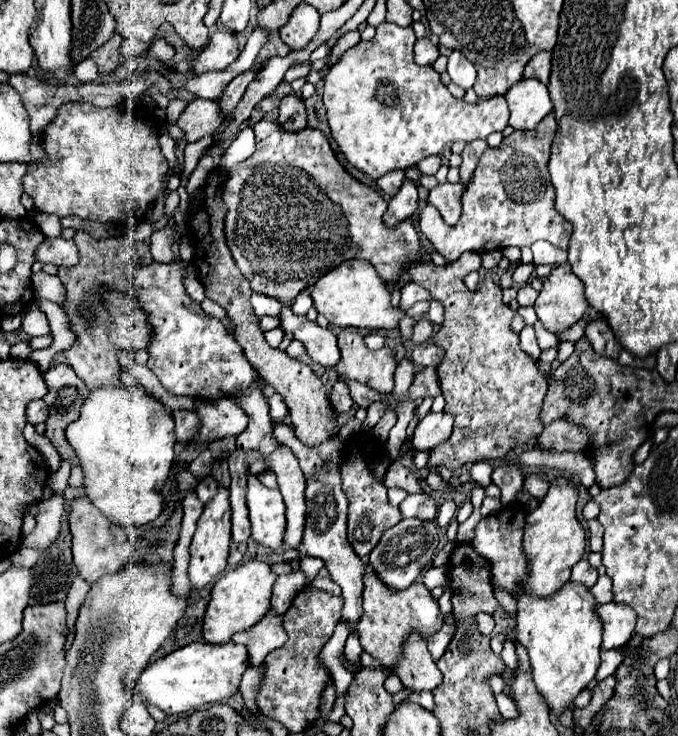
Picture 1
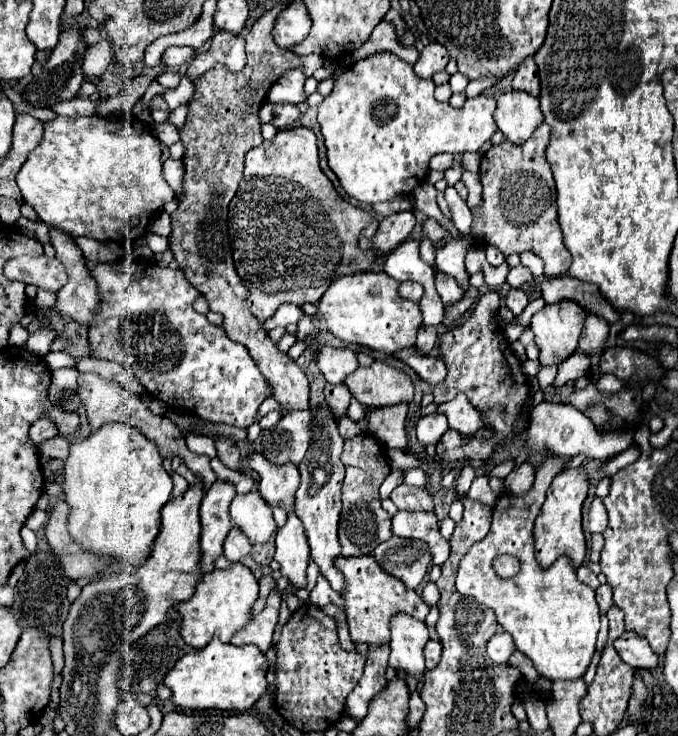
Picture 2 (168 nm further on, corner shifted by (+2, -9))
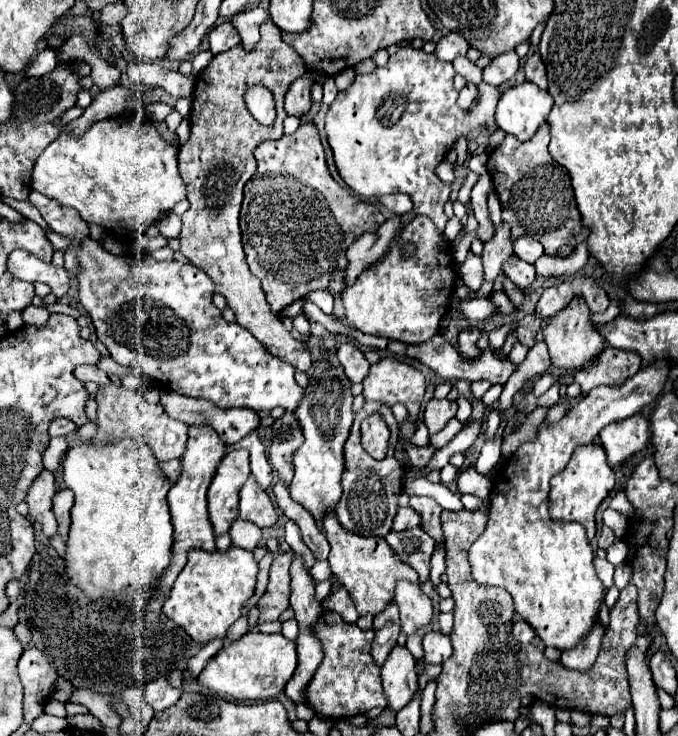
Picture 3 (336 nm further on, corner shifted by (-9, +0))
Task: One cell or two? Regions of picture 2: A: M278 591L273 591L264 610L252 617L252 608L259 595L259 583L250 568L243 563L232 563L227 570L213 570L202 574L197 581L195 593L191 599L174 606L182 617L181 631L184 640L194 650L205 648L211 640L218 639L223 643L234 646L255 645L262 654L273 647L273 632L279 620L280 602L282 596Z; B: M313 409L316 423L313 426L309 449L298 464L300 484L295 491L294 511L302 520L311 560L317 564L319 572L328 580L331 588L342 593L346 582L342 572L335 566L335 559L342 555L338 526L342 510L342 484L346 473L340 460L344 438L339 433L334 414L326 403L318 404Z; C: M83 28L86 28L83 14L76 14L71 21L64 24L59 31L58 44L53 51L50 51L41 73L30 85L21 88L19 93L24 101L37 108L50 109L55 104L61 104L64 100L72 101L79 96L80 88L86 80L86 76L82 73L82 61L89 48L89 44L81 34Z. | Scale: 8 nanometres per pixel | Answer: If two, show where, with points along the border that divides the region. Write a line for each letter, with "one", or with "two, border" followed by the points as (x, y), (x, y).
A: two, border (252, 617), (247, 625), (242, 627), (229, 640), (230, 642)
B: one
C: one

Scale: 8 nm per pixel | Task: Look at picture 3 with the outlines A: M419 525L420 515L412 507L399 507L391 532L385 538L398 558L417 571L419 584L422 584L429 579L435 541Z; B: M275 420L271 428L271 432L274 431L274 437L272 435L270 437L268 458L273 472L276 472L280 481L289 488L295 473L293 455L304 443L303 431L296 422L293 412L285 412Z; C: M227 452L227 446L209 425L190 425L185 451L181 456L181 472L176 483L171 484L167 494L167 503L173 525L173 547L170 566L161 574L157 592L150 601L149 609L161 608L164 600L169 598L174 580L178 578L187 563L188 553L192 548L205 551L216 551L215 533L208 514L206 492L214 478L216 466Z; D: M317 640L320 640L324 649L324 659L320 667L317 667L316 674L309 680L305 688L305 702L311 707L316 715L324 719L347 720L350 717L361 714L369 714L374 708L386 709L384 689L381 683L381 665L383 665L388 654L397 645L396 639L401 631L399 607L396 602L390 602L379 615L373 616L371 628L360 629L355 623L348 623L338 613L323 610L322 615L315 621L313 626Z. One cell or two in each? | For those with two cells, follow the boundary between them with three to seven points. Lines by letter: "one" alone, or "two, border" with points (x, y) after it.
A: two, border (418, 528), (405, 528), (391, 532)
B: one
C: one
D: two, border (371, 627), (373, 638), (369, 652), (374, 661), (380, 666)

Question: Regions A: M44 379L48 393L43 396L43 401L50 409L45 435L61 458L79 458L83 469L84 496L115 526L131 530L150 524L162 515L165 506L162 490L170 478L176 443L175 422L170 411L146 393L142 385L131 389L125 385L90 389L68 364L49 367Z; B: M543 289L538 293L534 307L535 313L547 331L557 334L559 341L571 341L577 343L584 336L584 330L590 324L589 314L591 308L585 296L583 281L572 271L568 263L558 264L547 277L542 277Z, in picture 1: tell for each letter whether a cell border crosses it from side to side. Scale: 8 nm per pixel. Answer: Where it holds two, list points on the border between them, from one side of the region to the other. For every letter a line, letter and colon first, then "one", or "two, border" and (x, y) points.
A: two, border (91, 389), (80, 407), (77, 418), (64, 429), (66, 440), (76, 455)
B: two, border (587, 317), (580, 318), (570, 327), (557, 334)

